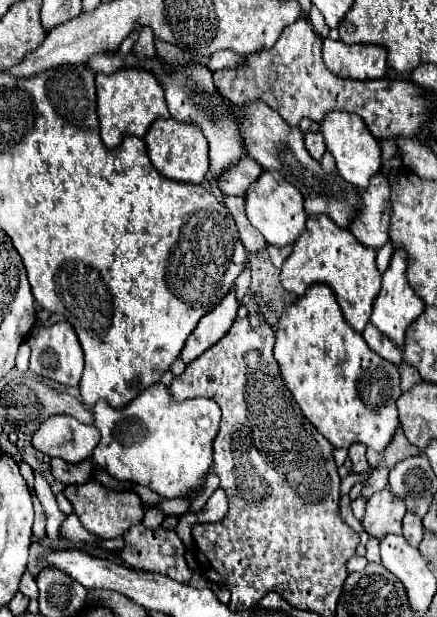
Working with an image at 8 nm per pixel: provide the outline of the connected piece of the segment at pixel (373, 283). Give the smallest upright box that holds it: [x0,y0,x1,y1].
[280,214,382,332]

